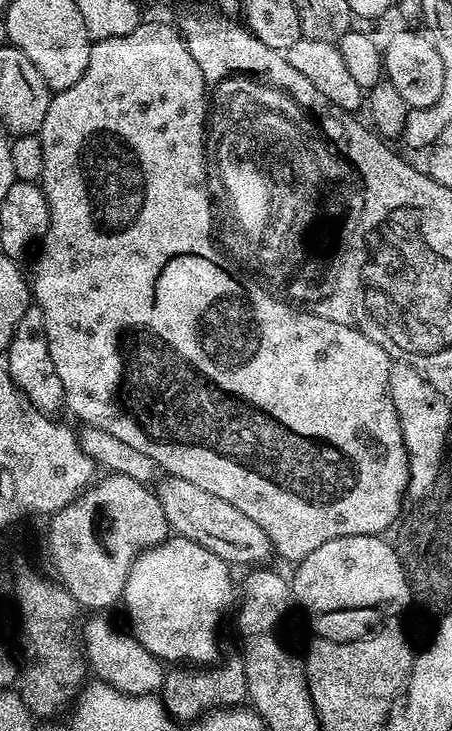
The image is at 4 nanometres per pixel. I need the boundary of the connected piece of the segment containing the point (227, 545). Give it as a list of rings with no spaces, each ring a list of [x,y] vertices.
[[[165,475],[163,479],[164,481],[160,485],[155,485],[154,491],[162,506],[162,514],[166,514],[168,527],[175,535],[186,538],[190,542],[198,542],[198,546],[210,550],[210,554],[218,554],[218,558],[225,560],[229,566],[237,566],[236,564],[264,566],[269,563],[268,559],[273,559],[274,549],[270,538],[262,530],[262,526],[258,526],[258,522],[246,518],[246,514],[242,514],[242,510],[238,510],[238,506],[230,506],[230,502],[225,502],[222,498],[194,486],[194,482],[186,482],[186,478]]]

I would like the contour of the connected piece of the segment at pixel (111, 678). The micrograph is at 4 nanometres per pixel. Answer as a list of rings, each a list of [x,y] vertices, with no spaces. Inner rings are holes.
[[[92,614],[88,621],[85,619],[82,624],[82,647],[87,663],[97,672],[99,679],[103,683],[109,684],[111,688],[116,688],[119,692],[124,692],[128,696],[146,696],[156,694],[161,691],[165,665],[146,646],[142,646],[136,641],[135,636],[127,631],[119,632],[110,621],[107,615]]]

